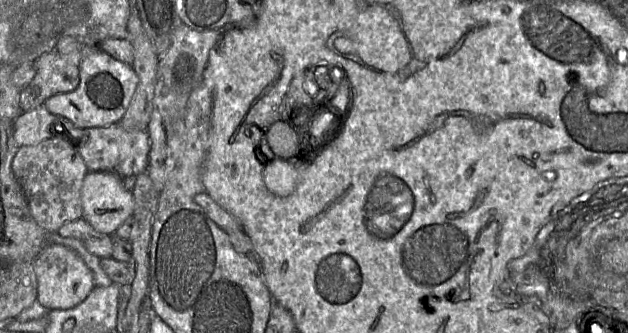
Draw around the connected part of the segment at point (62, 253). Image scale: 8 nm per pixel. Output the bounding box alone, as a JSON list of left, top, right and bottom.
[33,245,95,311]

